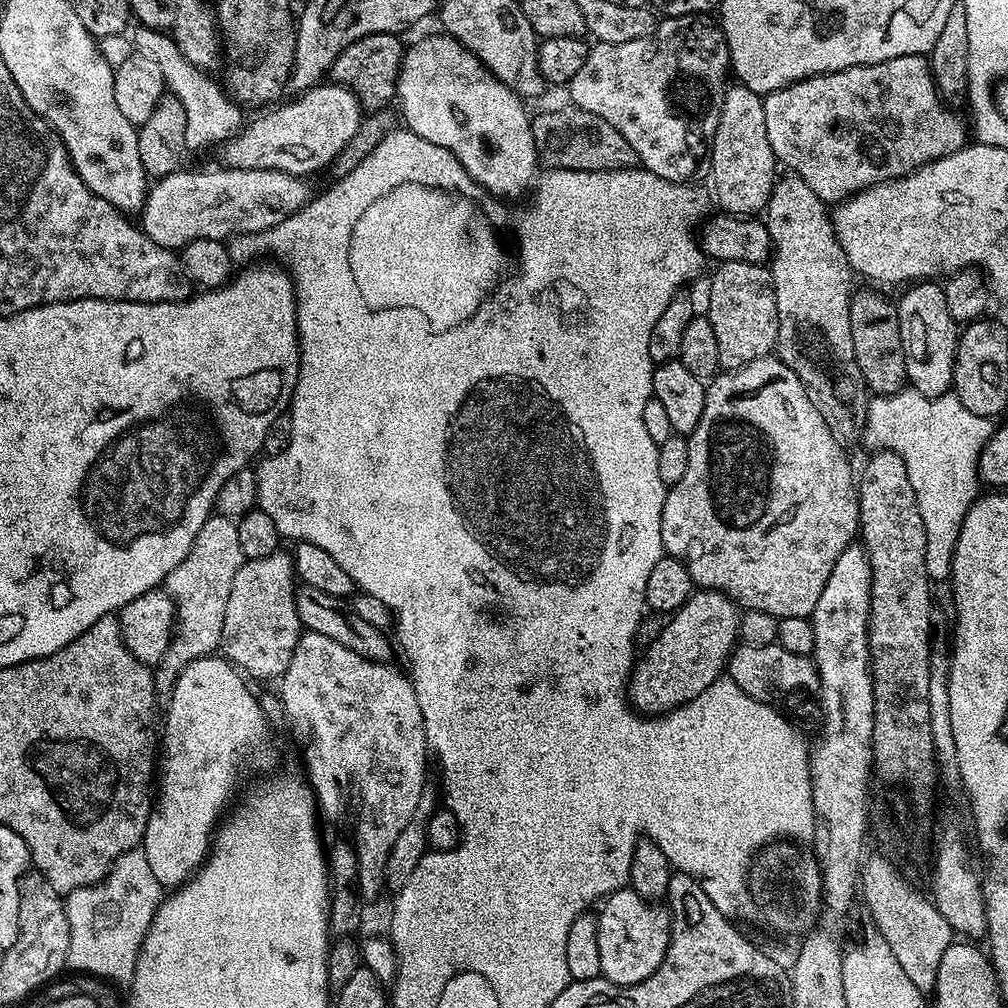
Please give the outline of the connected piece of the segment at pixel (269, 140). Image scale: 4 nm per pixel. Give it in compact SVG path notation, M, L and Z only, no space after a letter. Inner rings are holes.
M321 82L301 92L289 104L281 103L277 112L268 112L253 124L245 123L223 145L223 163L242 170L282 170L305 178L335 161L337 154L360 129L362 105L349 88L335 82Z

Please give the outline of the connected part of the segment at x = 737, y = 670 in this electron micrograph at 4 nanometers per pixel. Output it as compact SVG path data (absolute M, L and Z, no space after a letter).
M741 643L733 648L728 658L726 676L739 688L746 690L746 694L750 694L755 703L771 704L792 718L810 715L818 704L820 675L816 661L807 656L790 654L790 650L782 650L782 646L777 643L770 646Z

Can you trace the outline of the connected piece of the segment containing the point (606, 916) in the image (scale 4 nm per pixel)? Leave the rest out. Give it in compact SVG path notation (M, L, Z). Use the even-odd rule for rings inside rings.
M631 886L603 897L596 916L598 954L602 957L601 977L625 988L640 984L660 969L660 963L672 941L672 918L667 907L643 900Z

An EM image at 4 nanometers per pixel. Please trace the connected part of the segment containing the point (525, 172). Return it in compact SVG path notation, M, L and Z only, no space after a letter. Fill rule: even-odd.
M439 35L428 36L418 41L413 48L411 45L400 62L396 73L396 100L400 104L398 112L403 127L418 134L418 138L426 138L426 142L434 142L434 146L442 146L442 150L450 150L466 174L470 174L472 181L492 196L504 202L513 202L519 196L527 197L530 186L535 185L538 179L538 155L530 134L529 113L520 112L525 101L511 88L507 88L474 53L462 47L453 36Z

